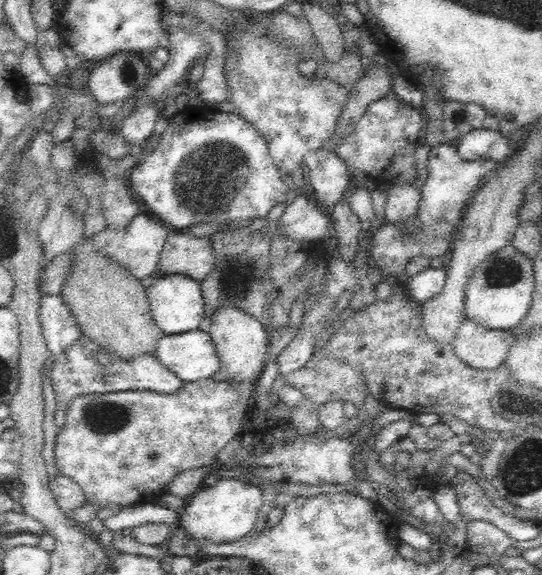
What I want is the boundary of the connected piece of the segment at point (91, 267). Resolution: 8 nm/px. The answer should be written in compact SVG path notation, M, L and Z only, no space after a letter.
M84 236L68 252L73 256L60 295L82 335L108 348L114 356L120 358L154 354L163 333L154 323L147 291L140 280L115 259L106 256L92 238Z

